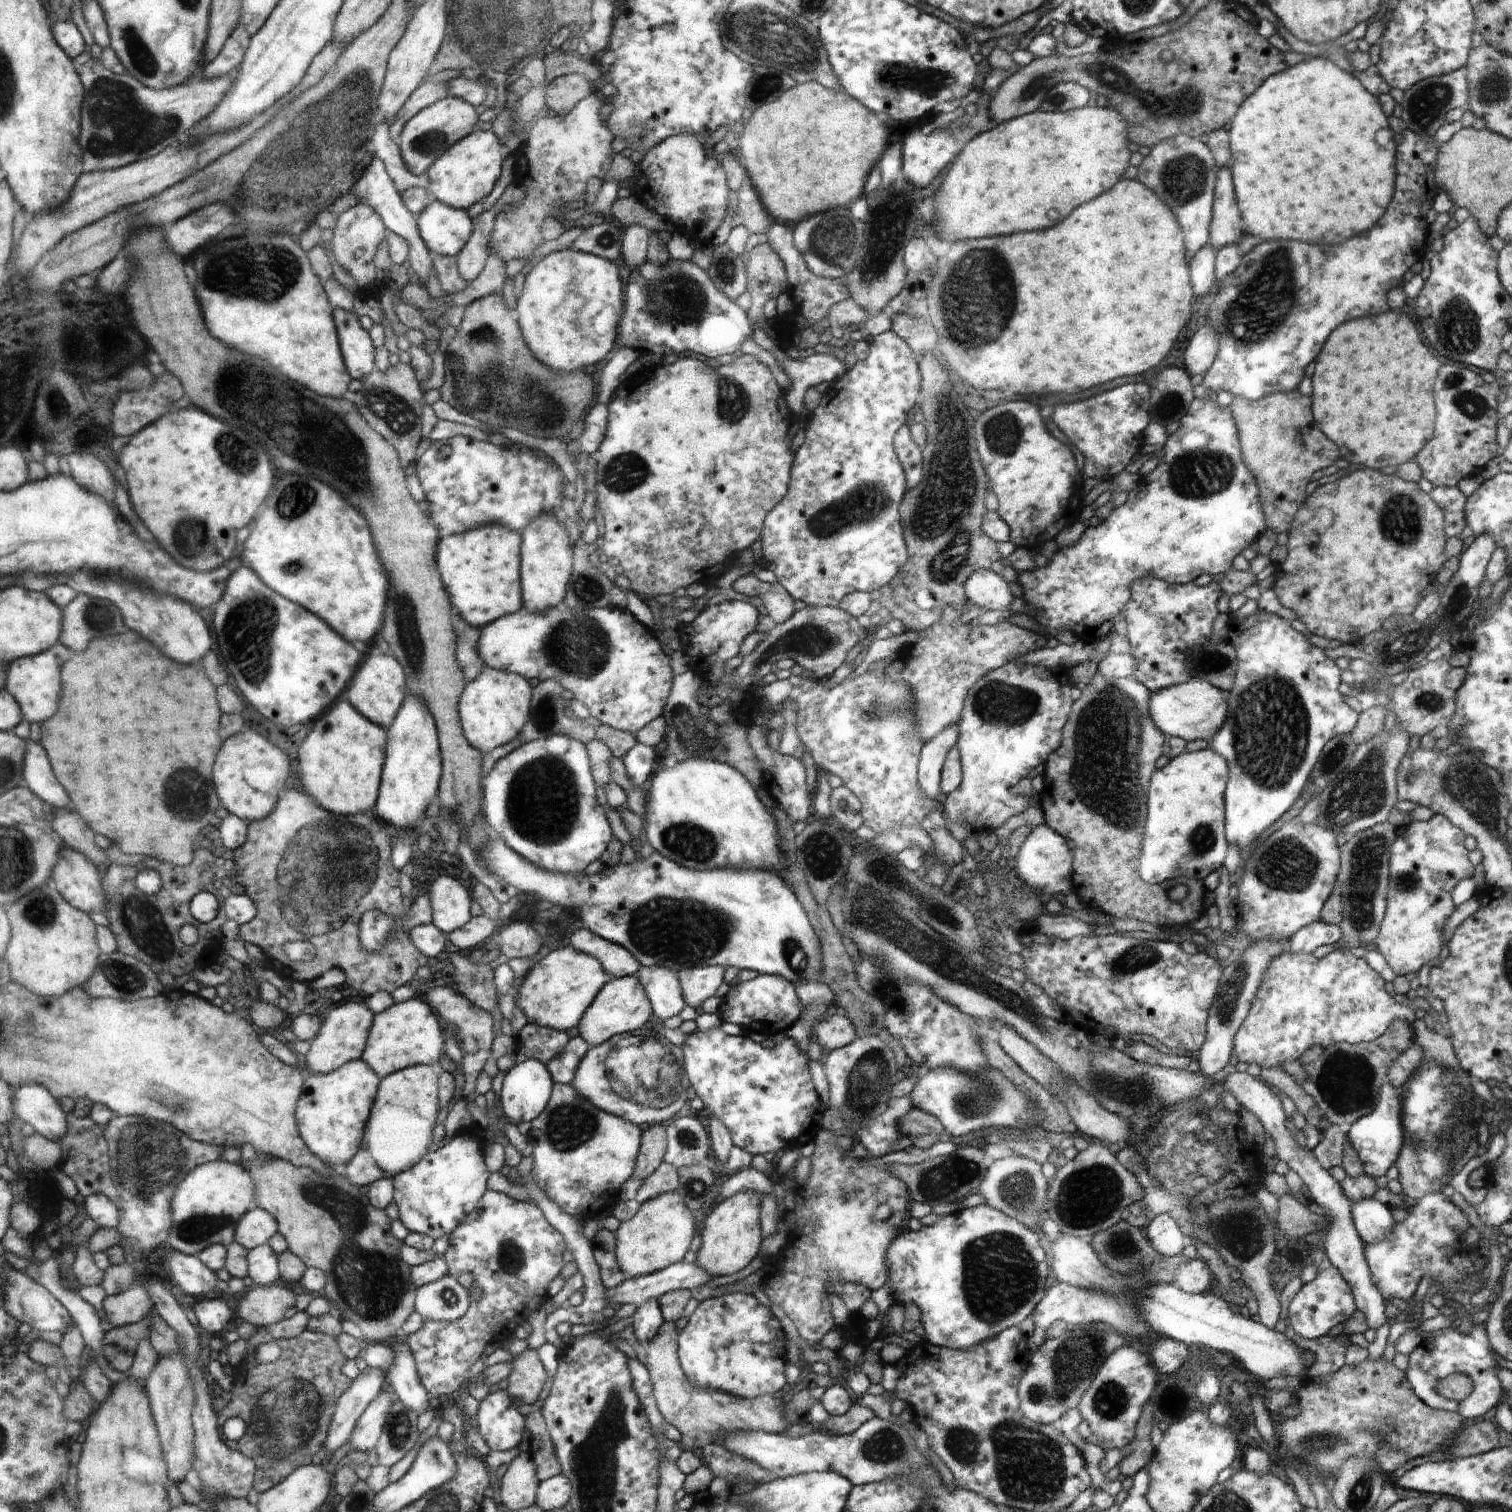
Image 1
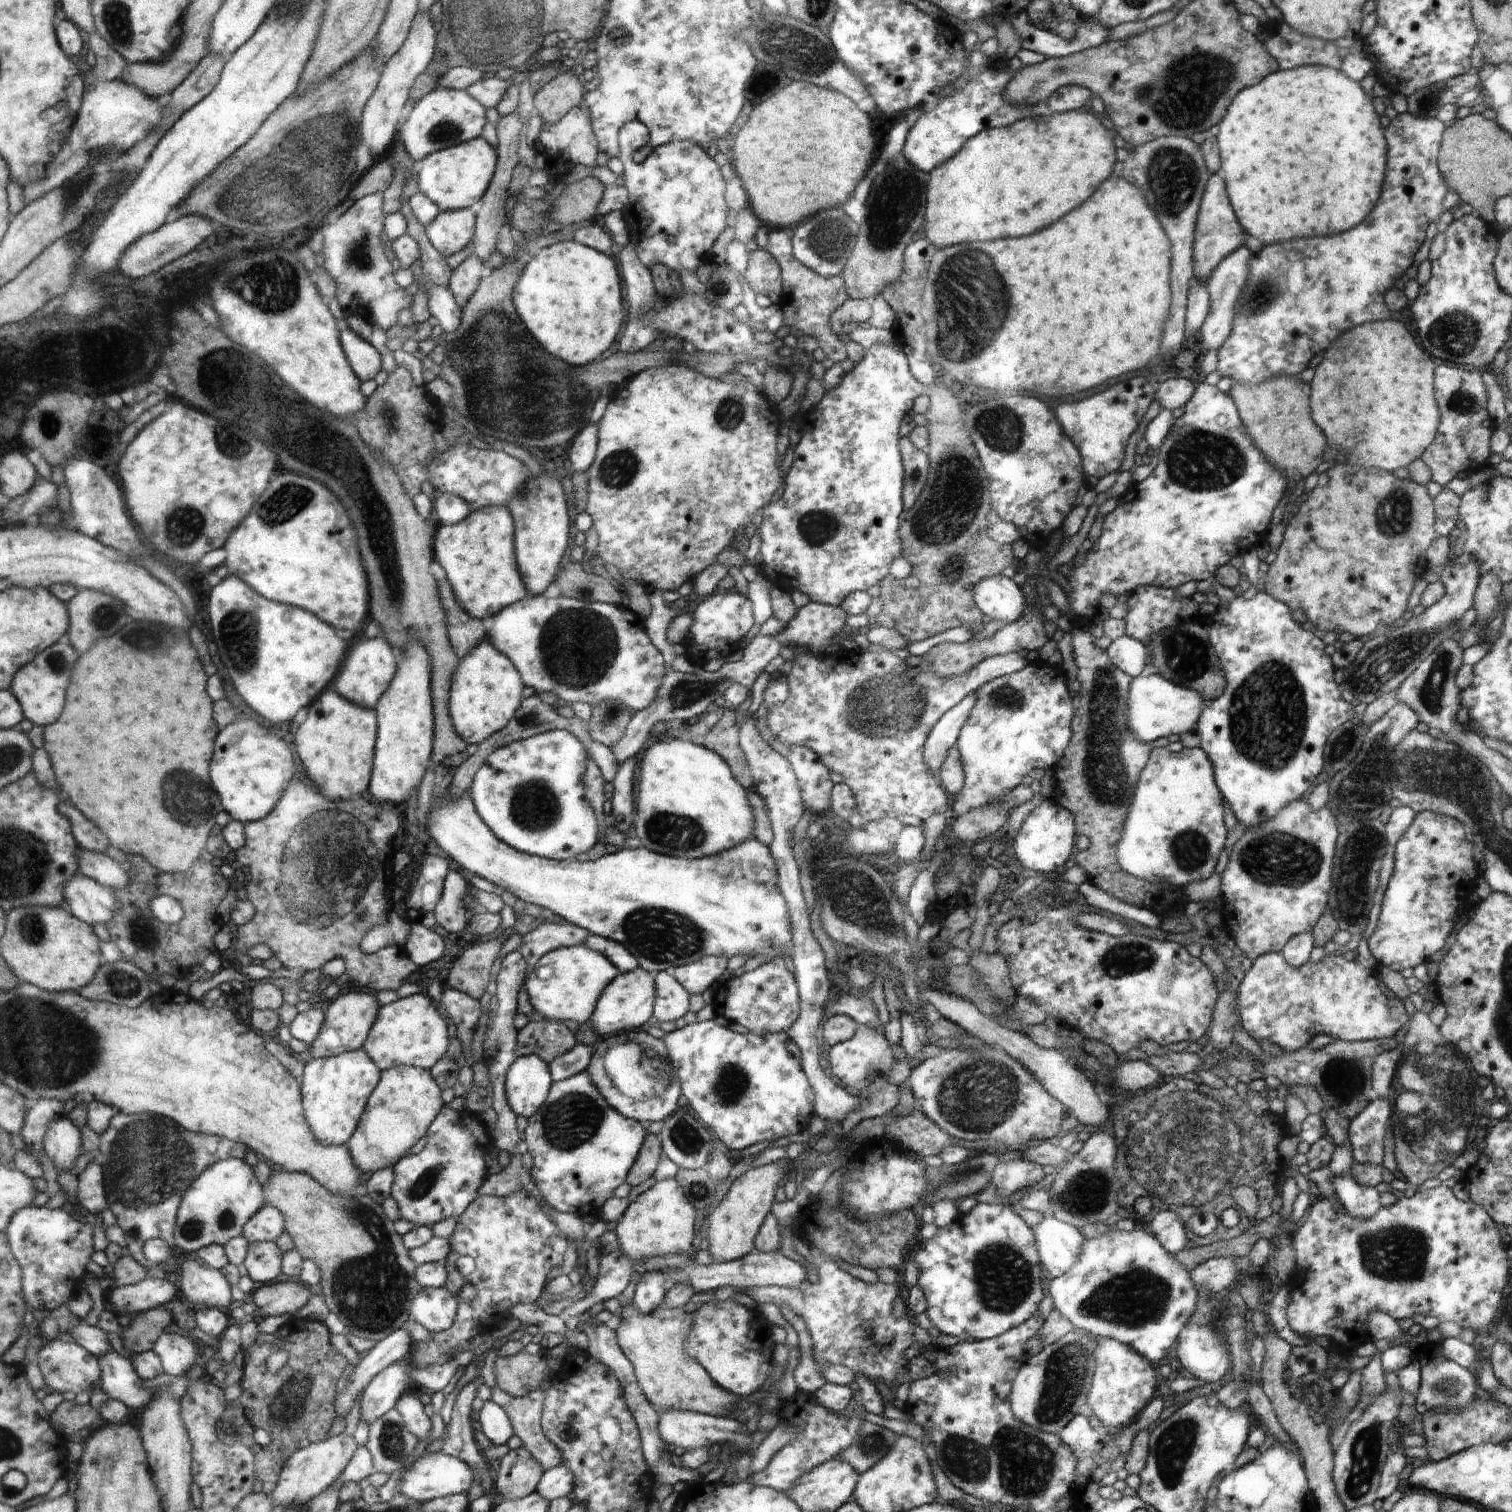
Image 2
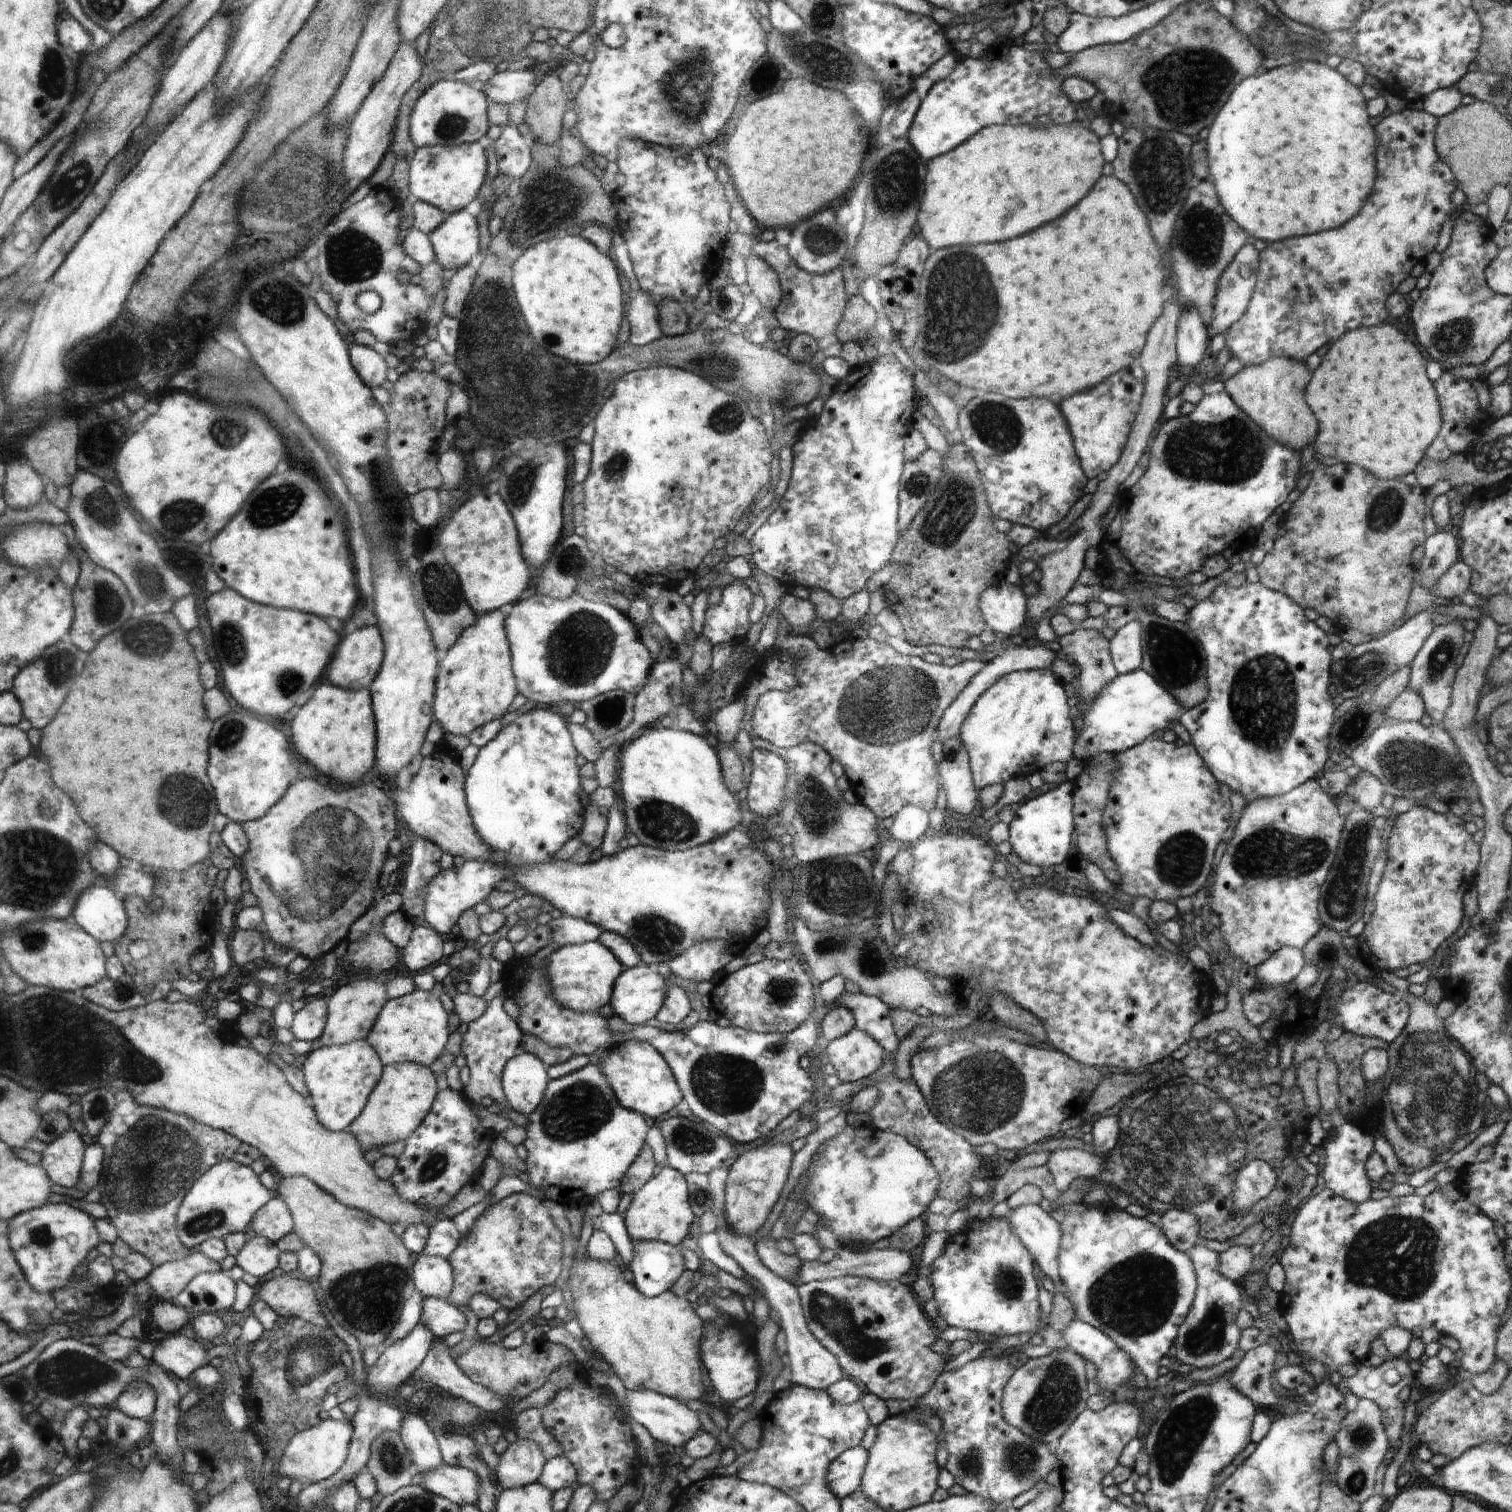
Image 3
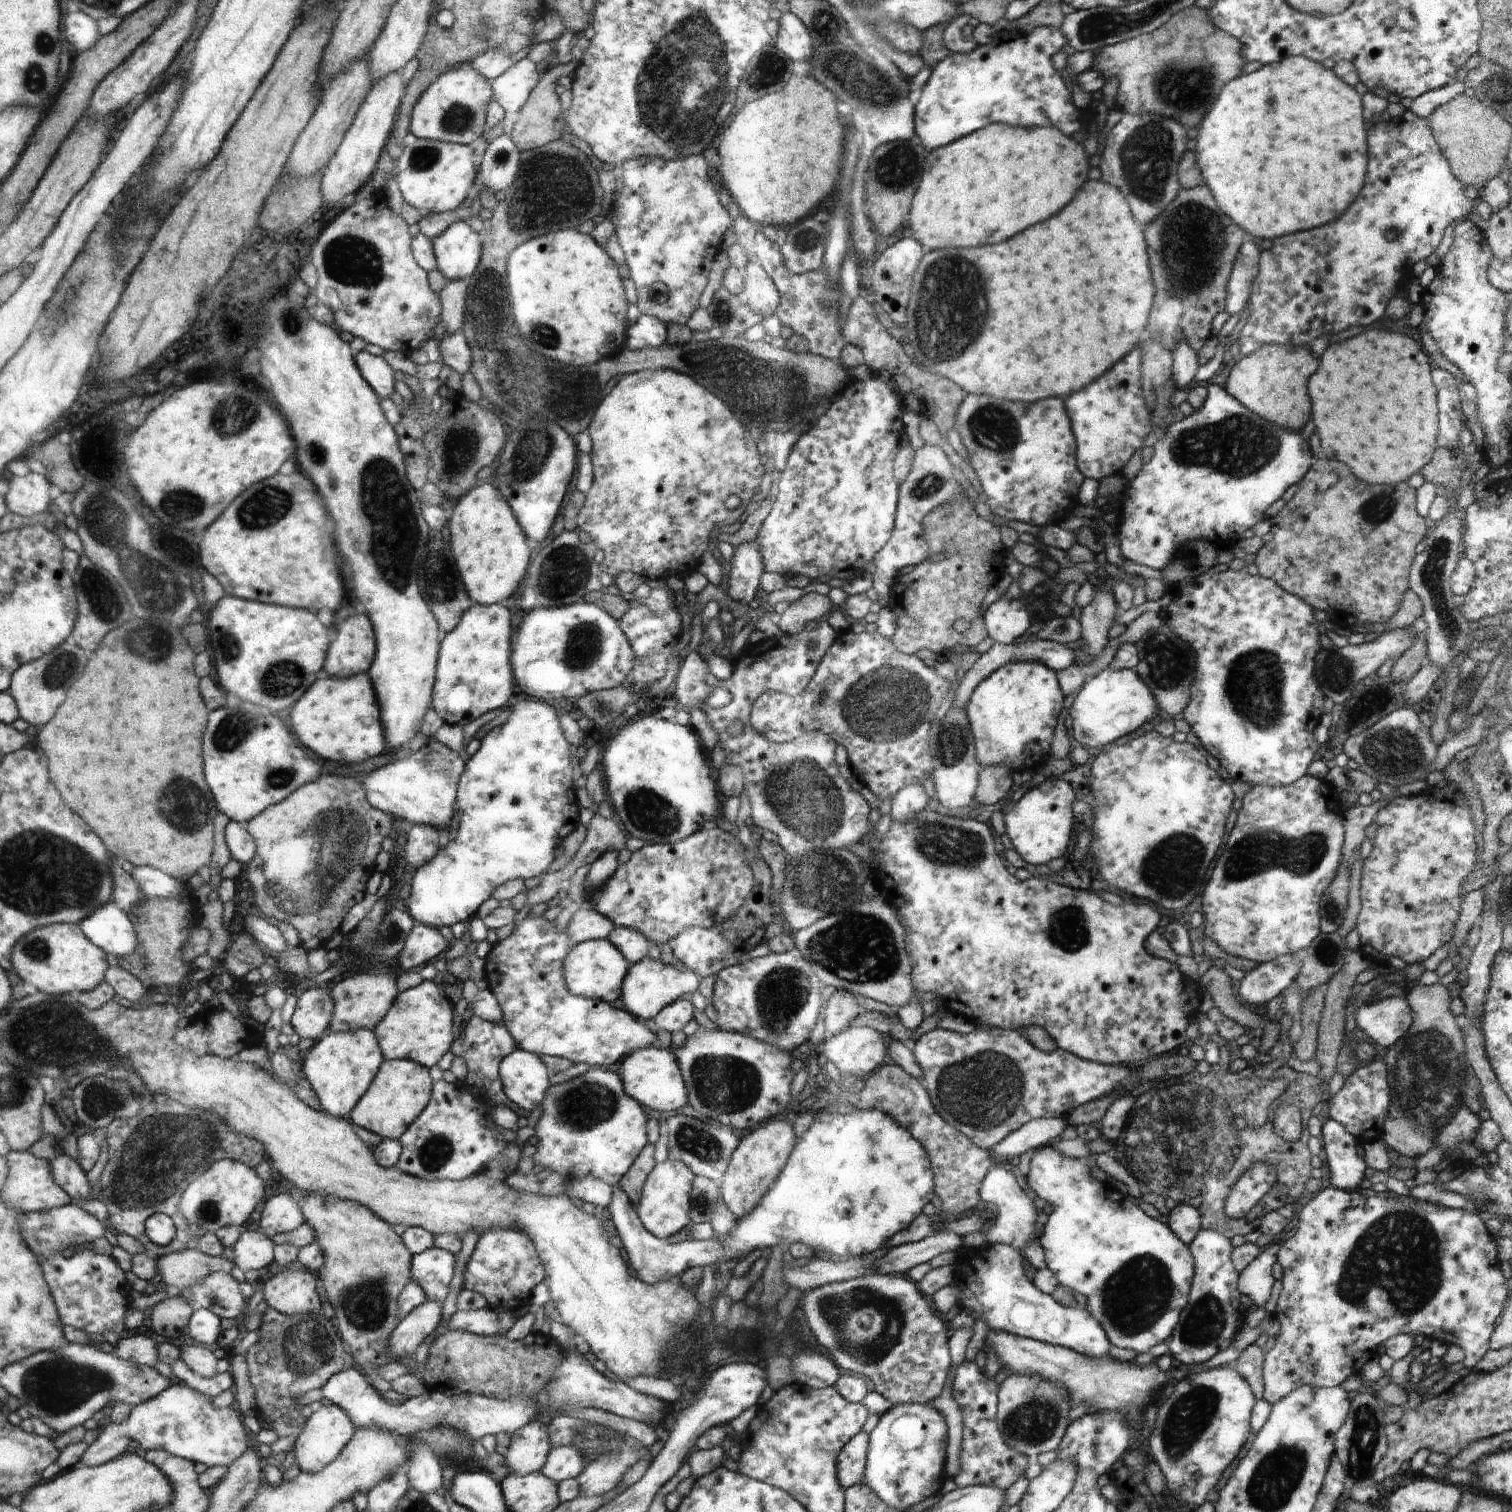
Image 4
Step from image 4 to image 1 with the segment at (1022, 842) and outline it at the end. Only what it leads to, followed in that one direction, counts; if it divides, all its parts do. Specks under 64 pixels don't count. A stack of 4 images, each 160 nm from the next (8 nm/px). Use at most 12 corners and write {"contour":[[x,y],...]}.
{"contour":[[1045,823],[1032,828],[1013,866],[1030,895],[1066,895],[1072,852]]}

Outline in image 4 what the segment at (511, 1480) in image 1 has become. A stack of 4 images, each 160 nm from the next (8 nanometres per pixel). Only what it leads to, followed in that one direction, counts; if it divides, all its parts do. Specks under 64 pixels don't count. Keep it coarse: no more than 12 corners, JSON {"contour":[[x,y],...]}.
{"contour":[[546,1422],[512,1435],[512,1474],[540,1473],[552,1450]]}

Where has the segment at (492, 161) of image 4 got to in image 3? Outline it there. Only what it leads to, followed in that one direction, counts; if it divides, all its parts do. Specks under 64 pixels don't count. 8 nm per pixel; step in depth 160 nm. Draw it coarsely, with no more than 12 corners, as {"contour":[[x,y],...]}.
{"contour":[[516,125],[496,139],[498,174],[520,178],[531,164],[530,141]]}

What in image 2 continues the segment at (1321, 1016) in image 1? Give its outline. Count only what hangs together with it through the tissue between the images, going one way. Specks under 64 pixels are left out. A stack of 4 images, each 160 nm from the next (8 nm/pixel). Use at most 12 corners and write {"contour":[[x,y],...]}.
{"contour":[[1342,955],[1253,960],[1240,1024],[1285,1052],[1394,1037],[1409,1017]]}

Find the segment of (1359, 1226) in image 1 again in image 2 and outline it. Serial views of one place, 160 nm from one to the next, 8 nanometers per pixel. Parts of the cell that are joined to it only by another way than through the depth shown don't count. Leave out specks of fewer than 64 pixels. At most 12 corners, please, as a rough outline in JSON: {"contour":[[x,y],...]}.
{"contour":[[1351,1168],[1333,1178],[1337,1200],[1355,1219],[1383,1208],[1375,1187],[1360,1184]]}

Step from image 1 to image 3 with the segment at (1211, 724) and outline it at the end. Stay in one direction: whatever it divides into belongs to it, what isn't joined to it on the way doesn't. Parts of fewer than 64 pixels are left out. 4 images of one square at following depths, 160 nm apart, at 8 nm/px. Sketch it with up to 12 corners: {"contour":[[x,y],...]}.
{"contour":[[1145,670],[1084,710],[1074,758],[1128,751],[1184,708]]}

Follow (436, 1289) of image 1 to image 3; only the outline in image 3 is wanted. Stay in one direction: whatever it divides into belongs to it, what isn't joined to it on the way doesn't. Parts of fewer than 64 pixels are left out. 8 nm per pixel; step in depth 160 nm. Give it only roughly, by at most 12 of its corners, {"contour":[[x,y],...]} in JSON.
{"contour":[[421,1300],[419,1324],[443,1339],[462,1331],[466,1314],[451,1302]]}

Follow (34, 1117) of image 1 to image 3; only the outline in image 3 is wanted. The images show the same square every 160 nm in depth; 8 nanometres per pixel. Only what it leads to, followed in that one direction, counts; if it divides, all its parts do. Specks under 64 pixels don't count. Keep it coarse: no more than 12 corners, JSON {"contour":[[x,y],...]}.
{"contour":[[72,1127],[43,1153],[54,1183],[81,1182],[88,1150]]}

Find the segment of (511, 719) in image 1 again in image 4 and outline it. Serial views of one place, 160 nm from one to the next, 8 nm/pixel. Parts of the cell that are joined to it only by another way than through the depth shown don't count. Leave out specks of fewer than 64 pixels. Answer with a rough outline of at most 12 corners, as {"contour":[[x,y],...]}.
{"contour":[[471,600],[442,641],[436,714],[510,700],[510,612]]}

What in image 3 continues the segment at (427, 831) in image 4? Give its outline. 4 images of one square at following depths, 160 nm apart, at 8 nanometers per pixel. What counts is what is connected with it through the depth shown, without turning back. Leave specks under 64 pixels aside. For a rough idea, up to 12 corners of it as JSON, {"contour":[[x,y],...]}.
{"contour":[[418,837],[405,871],[402,911],[426,924],[430,881],[442,872],[439,846]]}

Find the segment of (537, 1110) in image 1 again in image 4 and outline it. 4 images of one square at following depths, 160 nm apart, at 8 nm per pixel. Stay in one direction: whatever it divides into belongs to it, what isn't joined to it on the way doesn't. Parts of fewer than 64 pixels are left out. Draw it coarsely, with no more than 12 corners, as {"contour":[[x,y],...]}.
{"contour":[[516,1048],[499,1064],[512,1104],[534,1110],[550,1088],[537,1054]]}

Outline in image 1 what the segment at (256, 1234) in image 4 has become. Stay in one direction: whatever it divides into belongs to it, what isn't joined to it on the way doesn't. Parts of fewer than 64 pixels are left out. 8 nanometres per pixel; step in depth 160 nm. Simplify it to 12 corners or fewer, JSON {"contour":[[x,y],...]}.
{"contour":[[268,1243],[248,1252],[248,1275],[263,1285],[278,1280]]}

